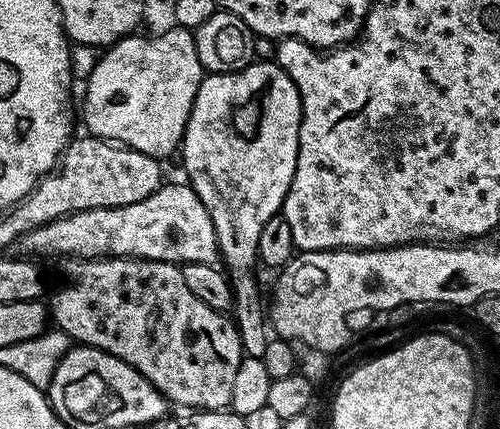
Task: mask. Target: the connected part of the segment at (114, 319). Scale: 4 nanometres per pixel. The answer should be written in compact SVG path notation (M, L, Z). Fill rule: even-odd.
M112 256L97 260L79 260L71 262L67 272L71 275L72 284L63 288L52 300L49 300L49 316L57 327L70 336L72 341L89 348L100 348L133 366L138 370L155 389L165 397L172 405L180 404L183 410L198 410L200 408L222 408L226 409L233 398L233 382L237 378L237 366L243 361L243 347L239 341L239 330L224 313L213 310L201 298L197 298L189 286L185 286L185 278L181 278L181 267L160 260L136 260L126 256Z

